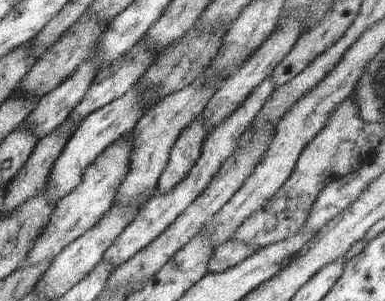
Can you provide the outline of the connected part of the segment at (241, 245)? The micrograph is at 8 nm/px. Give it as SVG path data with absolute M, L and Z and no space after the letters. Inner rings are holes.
M229 240L218 245L208 261L208 271L219 273L225 271L248 257L251 257L258 250L257 246L249 245L241 240Z

